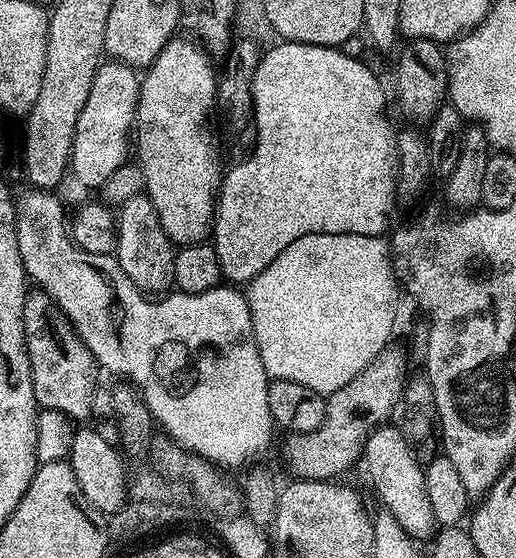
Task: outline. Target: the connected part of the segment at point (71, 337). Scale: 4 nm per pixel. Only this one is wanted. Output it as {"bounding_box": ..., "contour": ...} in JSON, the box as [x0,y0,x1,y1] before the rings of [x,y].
{"bounding_box":[25,300,99,419],"contour":[[[48,300],[25,302],[25,350],[29,353],[29,366],[33,380],[33,394],[41,409],[63,411],[63,415],[80,419],[93,417],[93,395],[98,392],[97,373],[99,366],[91,355],[91,351],[83,343],[83,339],[75,330],[73,324],[62,315],[60,309]]]}

